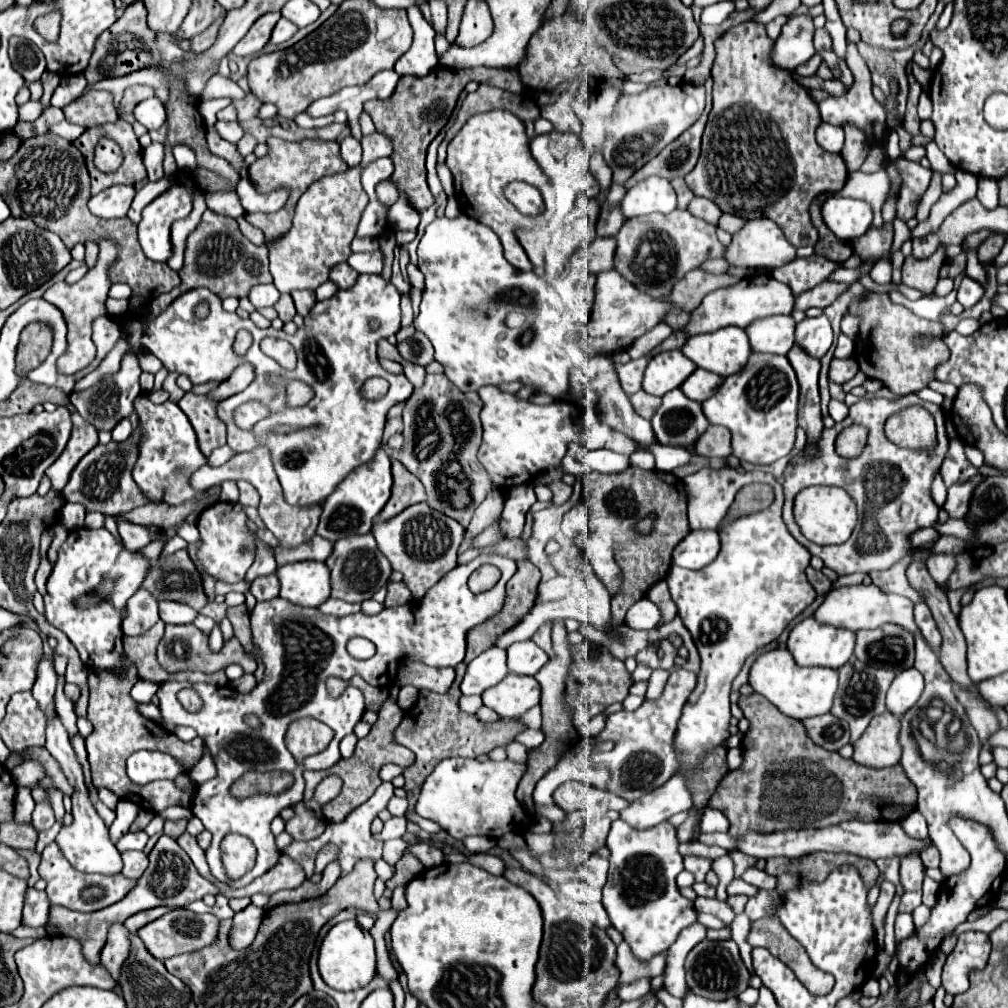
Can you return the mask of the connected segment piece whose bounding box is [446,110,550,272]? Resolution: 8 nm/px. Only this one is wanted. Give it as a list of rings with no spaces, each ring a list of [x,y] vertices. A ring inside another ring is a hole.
[[[490,110],[472,116],[462,126],[462,130],[450,142],[448,158],[446,158],[446,164],[454,176],[454,186],[456,186],[456,196],[461,204],[461,211],[478,222],[486,224],[488,228],[492,228],[504,246],[506,260],[514,268],[524,272],[531,271],[533,266],[522,246],[516,242],[514,232],[520,226],[530,226],[532,218],[522,216],[516,208],[506,204],[502,196],[502,184],[510,180],[522,180],[526,184],[534,184],[534,188],[538,188],[538,184],[550,184],[544,172],[538,168],[536,160],[532,158],[528,142],[530,140],[526,136],[524,122],[518,116],[514,116],[508,110]]]

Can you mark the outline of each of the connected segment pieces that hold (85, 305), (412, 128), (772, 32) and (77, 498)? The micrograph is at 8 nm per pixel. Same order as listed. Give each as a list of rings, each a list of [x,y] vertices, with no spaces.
[[[102,240],[100,242],[100,256],[98,256],[98,264],[86,272],[86,276],[82,280],[78,280],[76,284],[66,284],[66,282],[58,282],[54,286],[50,286],[46,292],[44,292],[44,300],[54,304],[64,320],[66,320],[66,326],[68,326],[68,338],[74,338],[74,322],[90,322],[90,320],[96,320],[100,316],[108,316],[106,312],[106,298],[108,298],[108,290],[110,290],[110,280],[108,280],[108,270],[110,266],[114,264],[116,260],[116,248],[110,240]]]
[[[434,68],[424,78],[412,78],[412,76],[400,78],[390,98],[368,100],[364,104],[364,110],[372,116],[376,130],[390,136],[394,142],[394,152],[392,152],[394,174],[390,176],[390,182],[398,188],[398,194],[404,194],[408,204],[418,212],[424,212],[434,202],[434,196],[426,184],[426,168],[424,168],[426,148],[436,138],[436,134],[442,130],[442,126],[448,122],[460,92],[472,80],[476,80],[478,84],[490,84],[494,88],[504,88],[514,94],[520,94],[524,90],[518,78],[518,70],[498,72],[492,68],[470,68],[470,70]]]
[[[778,16],[778,18],[774,18],[770,24],[766,24],[768,36],[770,36],[772,40],[776,40],[776,38],[780,36],[780,28],[782,28],[786,22],[788,22],[788,18],[786,18],[786,16]]]
[[[134,430],[132,436],[120,444],[108,442],[106,446],[98,444],[96,448],[92,448],[72,470],[70,480],[62,490],[64,498],[68,502],[84,504],[88,512],[102,512],[110,516],[126,514],[138,506],[148,504],[148,498],[144,496],[144,492],[140,492],[140,488],[132,480],[132,468],[138,458],[138,440],[140,440],[140,432]]]

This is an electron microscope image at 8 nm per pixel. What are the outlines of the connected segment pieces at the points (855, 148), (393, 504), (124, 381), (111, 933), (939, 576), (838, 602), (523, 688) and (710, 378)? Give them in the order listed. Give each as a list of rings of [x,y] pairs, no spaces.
[[[846,124],[844,126],[844,132],[846,132],[846,144],[844,144],[844,148],[842,148],[840,154],[842,154],[844,162],[846,162],[848,174],[852,174],[852,172],[860,170],[860,166],[866,160],[870,148],[868,148],[862,132],[858,132],[858,128]]]
[[[392,460],[392,480],[394,480],[392,496],[376,520],[388,520],[396,516],[398,512],[402,512],[404,508],[426,500],[422,482],[412,472],[408,472],[398,460]]]
[[[126,354],[122,356],[122,362],[120,362],[120,370],[108,378],[104,378],[102,382],[94,384],[92,388],[88,390],[82,390],[82,392],[72,392],[70,394],[70,402],[76,406],[76,410],[80,412],[80,416],[90,422],[96,430],[106,430],[106,432],[112,432],[112,428],[122,420],[122,418],[128,418],[132,414],[132,402],[134,398],[142,392],[140,390],[140,384],[138,384],[138,376],[140,376],[140,366],[138,366],[138,360],[136,356],[132,354]]]
[[[114,922],[108,930],[108,942],[102,948],[102,964],[118,984],[122,964],[126,962],[130,954],[130,932],[126,932],[126,926],[120,922]]]
[[[932,554],[926,560],[926,568],[928,568],[930,576],[942,586],[954,570],[954,556],[952,554]]]
[[[852,584],[852,586],[838,586],[832,588],[820,608],[814,612],[814,618],[820,624],[832,624],[832,626],[842,626],[846,630],[866,630],[866,628],[878,628],[886,622],[898,624],[906,628],[908,632],[916,630],[916,624],[912,620],[912,602],[904,596],[896,594],[884,594],[878,586],[874,584]]]
[[[508,674],[498,686],[488,688],[482,700],[500,718],[520,718],[540,702],[540,688],[534,676]]]
[[[694,370],[686,380],[684,384],[680,386],[680,390],[690,398],[690,400],[696,400],[696,402],[704,402],[708,400],[716,390],[718,386],[722,384],[722,378],[714,372],[708,372],[708,370]]]

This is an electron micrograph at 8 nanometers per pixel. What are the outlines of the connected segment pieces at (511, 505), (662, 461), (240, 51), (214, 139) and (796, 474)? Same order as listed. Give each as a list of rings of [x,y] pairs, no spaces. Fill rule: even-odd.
[[[522,484],[522,486],[514,486],[508,490],[504,512],[500,518],[500,528],[508,538],[520,538],[526,512],[530,510],[534,502],[536,502],[536,494],[534,494],[532,484]]]
[[[654,442],[654,444],[646,444],[646,450],[654,456],[656,468],[662,472],[672,472],[674,468],[690,462],[690,454],[684,448],[664,446],[660,442]]]
[[[268,12],[266,16],[260,16],[252,24],[248,34],[232,48],[232,54],[236,54],[236,56],[250,56],[250,54],[260,52],[266,46],[266,42],[270,40],[272,28],[278,22],[278,18],[280,18],[280,12]]]
[[[206,126],[206,142],[208,142],[208,150],[210,150],[212,154],[228,160],[230,166],[232,166],[236,172],[242,174],[242,170],[246,168],[246,164],[244,164],[244,158],[240,156],[240,152],[238,152],[236,144],[230,144],[230,142],[226,142],[224,138],[220,138],[220,134],[216,132],[214,126]]]
[[[908,394],[896,402],[890,402],[886,398],[862,398],[854,406],[850,406],[850,414],[846,416],[844,422],[834,424],[832,428],[824,428],[822,436],[816,442],[816,456],[810,456],[806,450],[800,450],[790,464],[784,470],[784,524],[788,532],[804,544],[812,556],[822,558],[824,566],[832,568],[840,576],[844,574],[854,574],[854,572],[874,572],[874,570],[886,570],[894,562],[898,562],[902,556],[910,554],[910,544],[908,544],[908,534],[932,526],[938,518],[938,506],[930,498],[928,490],[932,484],[934,472],[940,468],[948,448],[948,436],[944,430],[944,412],[940,406],[922,402],[916,394]],[[910,404],[920,404],[926,408],[934,420],[936,420],[936,446],[928,450],[902,450],[894,442],[890,442],[884,434],[884,424],[886,418],[892,414],[898,414],[898,410],[908,408]],[[852,424],[864,424],[868,428],[868,442],[862,450],[860,456],[856,458],[842,458],[836,448],[836,436]],[[808,486],[838,486],[844,488],[850,498],[854,500],[860,520],[852,532],[852,536],[840,544],[840,546],[818,546],[810,540],[806,540],[794,520],[794,498],[800,490]]]

